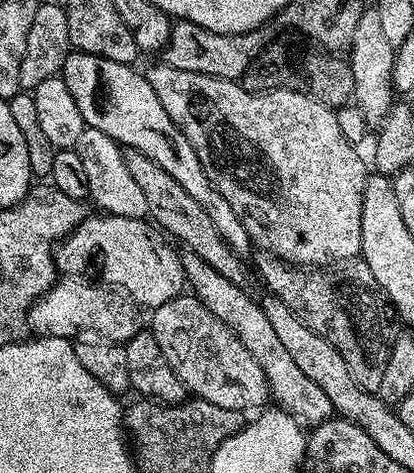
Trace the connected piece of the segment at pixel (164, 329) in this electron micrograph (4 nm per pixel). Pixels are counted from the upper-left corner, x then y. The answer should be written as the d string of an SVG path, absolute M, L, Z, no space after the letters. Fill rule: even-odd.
M180 295L169 299L161 303L161 307L154 309L150 317L149 331L157 339L157 347L161 347L165 359L169 359L169 367L173 367L177 379L181 379L188 394L194 395L198 400L217 403L217 407L229 407L229 411L242 414L246 414L247 409L262 410L268 404L267 380L257 359L249 355L245 343L241 343L241 339L237 339L237 335L233 335L233 331L225 327L225 323L221 323L221 319L217 319L217 315L213 315L213 311L209 311L209 307L202 305L194 295Z

